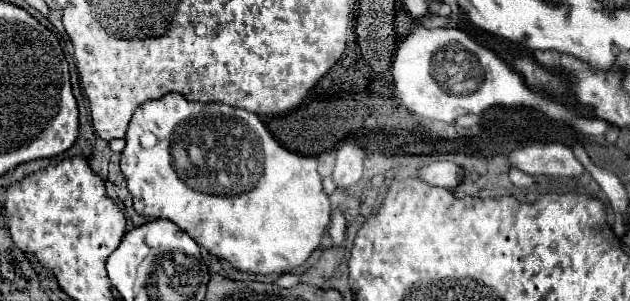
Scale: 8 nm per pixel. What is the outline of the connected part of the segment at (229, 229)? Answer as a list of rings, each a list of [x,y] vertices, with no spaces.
[[[169,93],[169,95],[163,95],[159,99],[145,101],[135,111],[135,115],[129,123],[125,141],[127,141],[127,145],[121,153],[121,171],[127,177],[127,187],[129,187],[129,193],[133,197],[135,211],[139,215],[151,217],[151,219],[157,219],[157,217],[171,219],[191,239],[195,239],[195,243],[199,247],[205,247],[209,253],[217,255],[219,259],[229,261],[235,269],[249,271],[249,273],[263,273],[263,275],[287,273],[287,271],[293,271],[295,267],[299,267],[301,263],[305,263],[307,257],[311,255],[311,251],[321,243],[321,235],[325,233],[325,229],[329,225],[331,207],[329,207],[329,199],[327,199],[327,195],[323,193],[323,187],[321,187],[321,177],[317,173],[317,159],[315,157],[303,157],[303,155],[291,153],[285,147],[281,147],[269,135],[269,131],[263,127],[261,119],[255,113],[243,111],[239,107],[223,105],[223,103],[191,103],[185,97],[181,97],[179,93]]]

